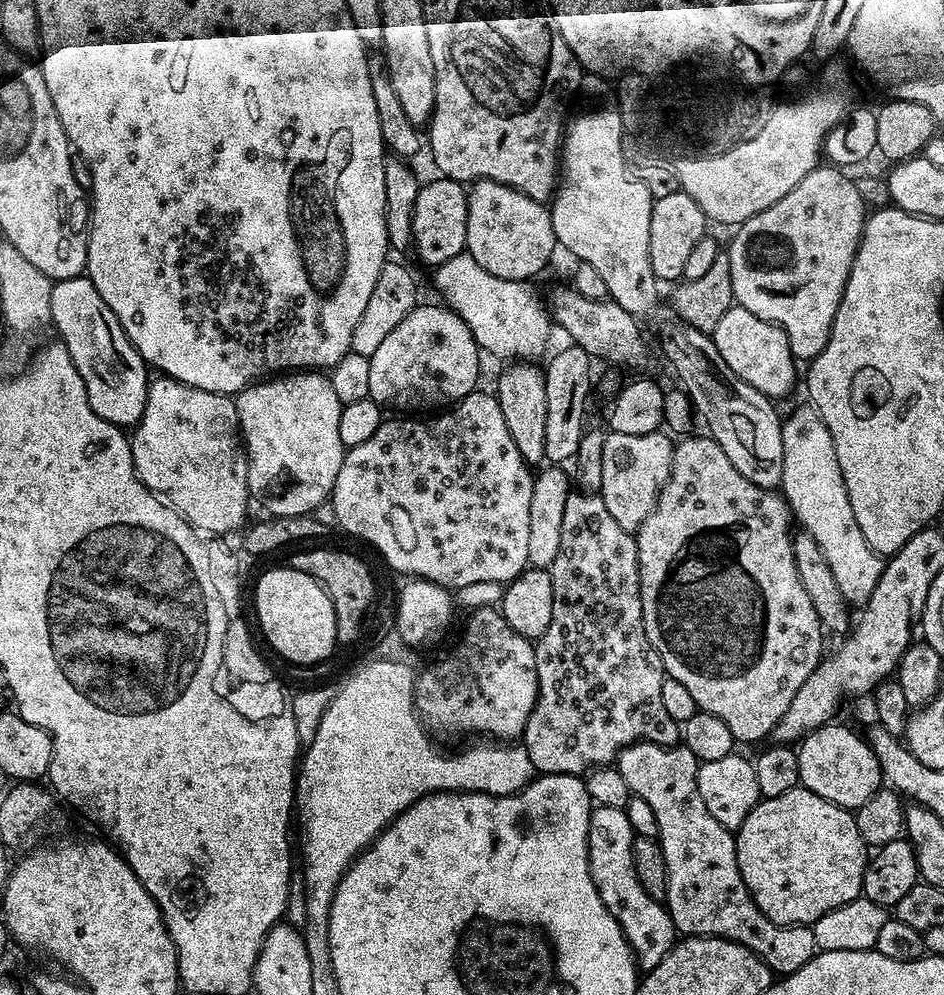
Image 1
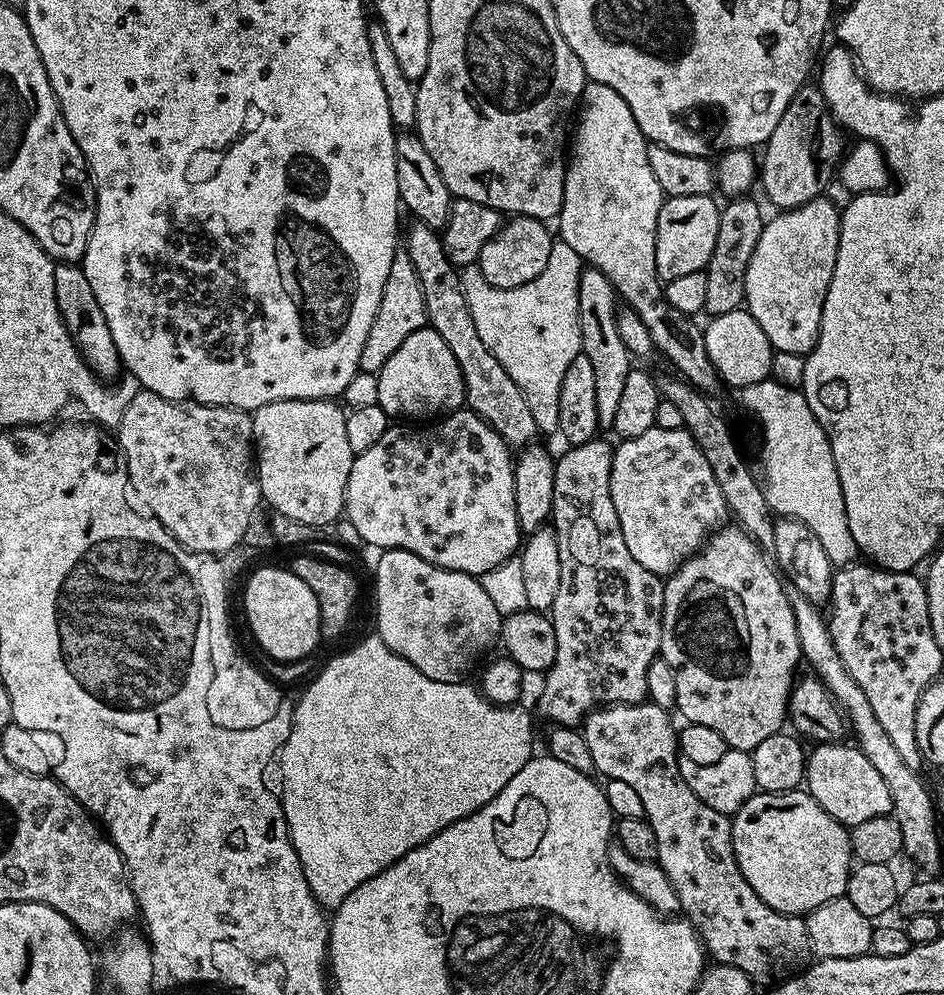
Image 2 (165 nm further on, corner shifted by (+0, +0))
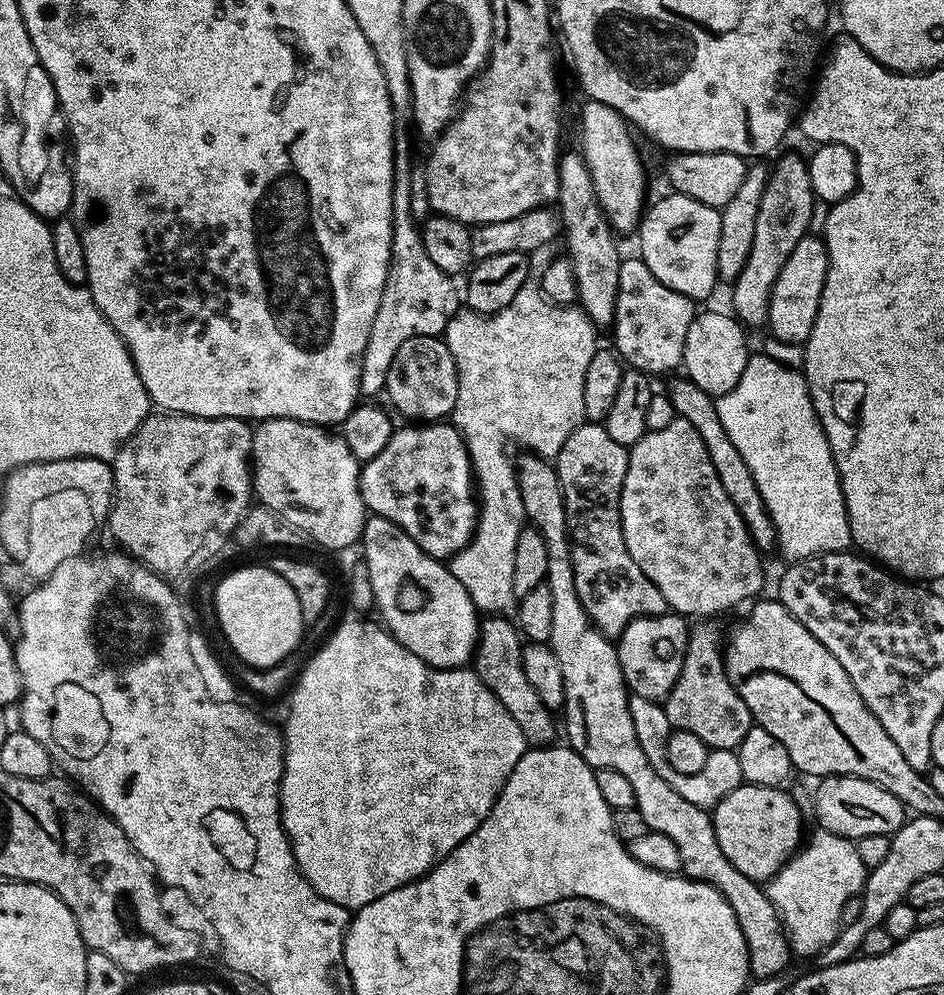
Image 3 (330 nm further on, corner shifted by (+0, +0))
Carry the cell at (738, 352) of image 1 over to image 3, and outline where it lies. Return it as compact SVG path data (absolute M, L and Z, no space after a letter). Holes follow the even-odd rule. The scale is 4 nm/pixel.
M697 311L694 322L690 322L690 330L686 334L686 350L682 365L687 379L694 382L706 394L718 398L730 390L742 378L742 370L746 370L746 362L750 355L748 340L744 337L745 325L735 315L724 312Z

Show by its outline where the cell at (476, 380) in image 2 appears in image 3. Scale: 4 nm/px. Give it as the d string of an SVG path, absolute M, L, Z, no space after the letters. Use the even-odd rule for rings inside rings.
M524 454L521 460L519 457L515 461L515 466L527 523L536 528L546 542L544 583L548 585L554 601L547 645L554 650L558 666L562 666L562 728L568 731L567 743L593 770L618 770L618 774L624 775L634 789L636 809L642 818L646 818L648 829L666 834L666 838L678 846L683 875L689 880L701 880L714 886L728 899L734 910L734 918L738 918L738 926L742 926L742 934L746 938L751 975L763 978L784 974L788 963L794 960L794 953L767 891L757 881L746 878L746 874L739 872L730 858L722 854L709 809L686 802L686 798L682 798L682 794L678 794L678 790L674 790L674 786L670 786L670 782L666 782L666 778L662 778L662 774L650 766L650 758L646 758L638 742L638 734L634 734L634 718L630 718L628 705L630 693L618 662L616 645L593 626L574 586L572 542L566 526L562 486L558 482L555 467L545 457L535 454Z

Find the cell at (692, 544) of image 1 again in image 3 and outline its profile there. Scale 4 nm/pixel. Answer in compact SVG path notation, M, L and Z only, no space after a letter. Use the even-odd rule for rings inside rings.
M700 622L688 634L688 649L682 662L682 674L678 674L678 682L674 682L674 690L670 690L668 699L663 701L664 713L675 730L690 730L690 734L698 734L709 749L739 748L742 738L754 726L754 721L746 702L736 693L736 687L724 669L724 653L722 636L716 622Z

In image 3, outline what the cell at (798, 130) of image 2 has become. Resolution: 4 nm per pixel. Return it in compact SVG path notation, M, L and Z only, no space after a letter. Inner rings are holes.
M788 152L776 165L771 165L766 190L758 206L758 218L754 222L754 242L750 246L750 254L746 258L742 274L738 274L738 278L731 285L731 311L741 324L767 325L774 282L778 274L782 274L786 258L794 254L794 246L798 246L803 236L809 235L808 223L812 220L812 204L814 205L814 197L810 186L808 160L796 152Z

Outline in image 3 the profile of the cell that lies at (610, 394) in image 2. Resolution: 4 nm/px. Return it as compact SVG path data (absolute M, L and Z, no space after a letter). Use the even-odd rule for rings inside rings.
M576 150L565 151L561 155L558 166L558 224L562 229L562 240L564 236L564 244L568 247L566 259L572 263L574 270L576 299L579 307L584 309L584 313L591 318L597 329L607 329L614 318L614 306L618 298L618 270L622 253L620 253L619 246L616 245L617 233L608 223L608 217L600 208L598 198L594 194L594 186L584 157Z

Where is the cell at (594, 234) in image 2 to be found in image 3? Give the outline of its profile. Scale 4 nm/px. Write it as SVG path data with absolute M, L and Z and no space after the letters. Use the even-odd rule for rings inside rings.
M585 99L580 112L580 145L578 151L584 157L590 172L594 194L608 223L617 233L637 231L645 211L644 187L648 180L644 177L644 164L640 152L632 141L633 129L623 116L619 116L610 106L597 100Z

